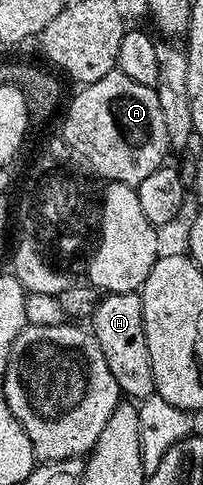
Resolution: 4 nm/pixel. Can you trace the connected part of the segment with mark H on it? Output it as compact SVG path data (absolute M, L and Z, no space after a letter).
M137 292L105 294L93 309L90 330L102 349L102 357L106 357L106 365L110 365L110 373L114 373L114 381L118 381L121 396L143 401L156 394L150 349L146 345L142 301Z

